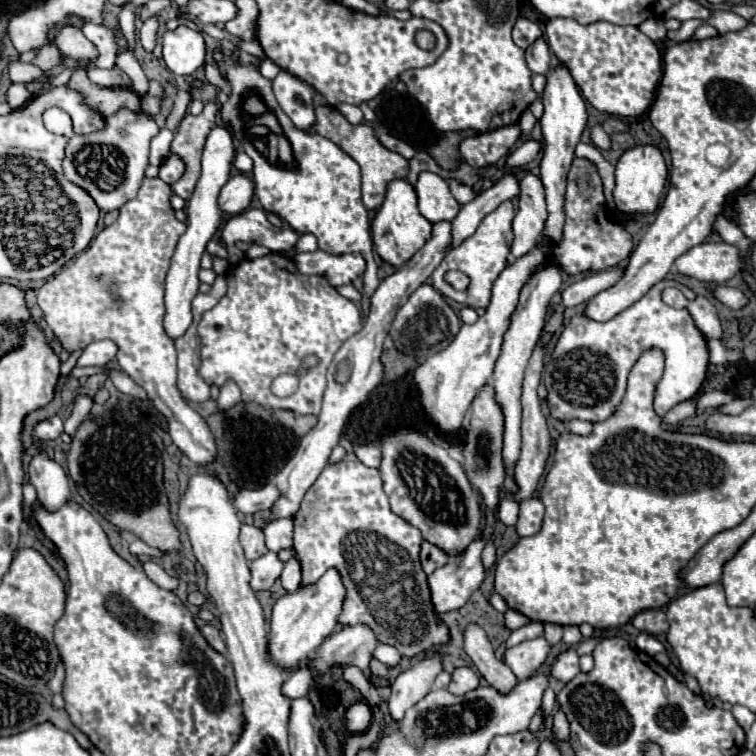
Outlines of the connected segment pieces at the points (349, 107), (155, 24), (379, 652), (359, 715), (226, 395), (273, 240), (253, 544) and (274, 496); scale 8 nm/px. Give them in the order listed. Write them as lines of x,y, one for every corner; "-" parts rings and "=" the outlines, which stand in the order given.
339,104
337,110
351,122
351,124
361,124
363,122
363,112
359,106
353,106
353,104
=
159,14
147,18
143,24
141,24
141,30
139,30
139,38
141,38
141,44
145,50
153,50
155,48
155,40
157,40
157,28
159,28
=
379,644
373,652
375,658
379,658
381,662
385,662
387,666
395,666
399,660
401,660
401,652
395,648
395,646
389,646
389,644
=
355,702
345,710
345,732
361,734
371,722
371,708
365,702
=
227,380
219,390
219,398
217,398
219,410
227,410
227,408
235,406
237,402
241,402
241,390
237,388
237,384
233,380
=
249,208
225,222
221,230
221,240
231,252
229,262
235,264
237,262
237,250
233,250
235,242
249,242
249,244
259,242
261,246
267,246
271,252
283,252
295,246
299,234
291,228
275,228
273,224
269,224
263,210
=
243,524
243,526
241,526
239,540
241,540
241,544
243,544
243,550
245,550
247,560
257,560
259,556
265,556
265,552
269,552
269,550
265,548
263,530
257,528
257,526
253,526
253,524
=
265,484
265,488
259,490
245,490
237,492
233,498
233,504
245,512
245,514
255,514
259,510
271,510
273,504
279,500
279,490
275,484

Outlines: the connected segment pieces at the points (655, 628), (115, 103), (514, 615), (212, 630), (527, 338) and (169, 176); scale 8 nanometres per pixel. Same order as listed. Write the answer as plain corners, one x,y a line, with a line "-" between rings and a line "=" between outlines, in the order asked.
645,610
645,612
639,612
631,624
641,630
641,632
647,632
647,634
665,634
669,630
669,622
667,622
667,616
663,610
=
77,70
71,80
69,80
69,86
83,92
85,94
85,102
101,112
105,118
115,114
119,108
123,106
129,106
133,110
139,110
139,96
135,96
133,90
119,90
119,88
105,88
105,86
99,86
95,82
91,82
87,78
87,72
85,70
=
507,610
503,616
505,616
505,626
507,626
509,630
517,630
517,628
529,624
529,618
523,616
523,614
517,612
517,610
=
205,624
205,626
201,628
201,632
203,632
203,636
209,640
209,644
211,644
217,652
221,652
221,654
227,652
227,646
225,646
225,642
223,642
223,638
221,638
221,630
219,630
217,626
=
545,266
541,270
537,270
531,280
525,284
521,298
519,298
519,306
511,318
511,326
505,332
505,342
503,342
503,350
501,356
495,364
495,372
493,372
493,388
495,388
495,396
497,402
503,408
505,414
505,446
503,446
503,460
507,466
507,472
513,472
513,466
519,458
519,448
521,448
521,380
523,380
523,372
527,368
527,362
539,342
541,330
545,326
545,312
547,312
547,304
551,300
551,296
561,288
561,270
557,266
=
171,154
169,158
163,160
159,168
159,178
165,180
167,184
173,184
183,176
183,172
185,172
185,162
177,154

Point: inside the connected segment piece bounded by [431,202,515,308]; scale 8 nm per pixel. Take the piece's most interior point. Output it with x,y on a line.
482,256

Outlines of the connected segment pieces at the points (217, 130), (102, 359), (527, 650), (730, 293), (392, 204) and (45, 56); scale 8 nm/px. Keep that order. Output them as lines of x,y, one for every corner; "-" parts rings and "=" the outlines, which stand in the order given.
217,124
207,136
207,142
203,148
203,158
201,158
201,176
197,180
193,196
187,202
187,232
177,242
175,256
171,260
171,268
169,268
167,280
165,280
163,326
171,340
181,338
193,322
191,302
199,294
199,270
201,270
199,262
201,262
201,254
203,254
207,242
213,238
213,234
217,232
217,228
223,222
223,212
217,206
217,196
219,196
221,186
229,180
233,158
235,158
235,146
233,146
231,130
225,124
=
99,340
89,344
81,358
77,360
77,366
105,366
117,356
117,344
111,340
=
535,638
521,642
517,646
517,656
505,656
505,664
513,670
517,680
527,680
545,662
547,654
549,654
549,644
545,642
545,638
=
717,286
715,292
713,292
725,306
729,308
741,308
747,304
747,298
743,296
741,290
737,288
729,288
729,286
=
391,180
387,184
387,194
383,204
377,208
375,218
371,222
371,232
373,232
373,244
377,248
377,254
393,264
395,268
401,268
431,236
431,222
421,216
417,208
417,194
415,188
405,180
=
53,44
43,46
41,50
37,50
37,55
32,60
32,63
41,68
44,72
53,69
63,62
63,58
59,58
59,52

